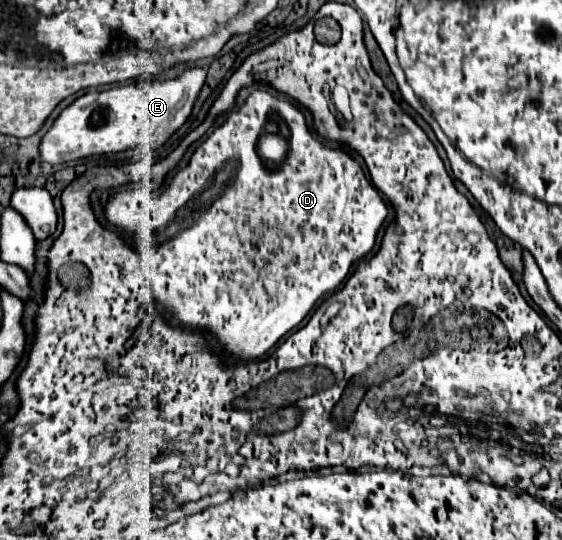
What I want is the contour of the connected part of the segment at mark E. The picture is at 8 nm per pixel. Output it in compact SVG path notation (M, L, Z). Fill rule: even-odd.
M195 66L195 68L183 70L177 78L153 80L153 82L143 80L137 84L131 82L131 84L115 86L115 88L109 88L103 92L87 92L87 94L79 96L65 110L61 110L61 114L57 116L53 126L41 138L41 144L39 144L41 160L45 160L49 164L63 164L69 160L87 158L91 154L121 152L121 150L127 150L133 146L143 146L143 144L147 144L151 148L159 148L179 126L183 126L183 122L191 114L191 106L199 94L201 86L205 84L205 76L207 76L207 70Z

